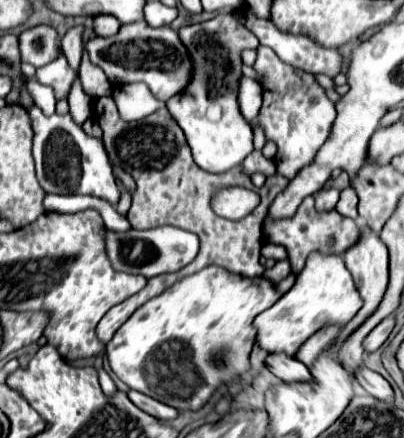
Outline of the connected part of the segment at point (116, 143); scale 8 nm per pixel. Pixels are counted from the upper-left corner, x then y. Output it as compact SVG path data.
M100 97L94 101L94 117L104 131L102 141L104 141L106 153L110 157L110 163L126 169L136 181L136 189L130 193L132 205L126 215L130 225L134 229L152 229L152 227L160 227L160 225L172 225L172 227L190 231L190 233L198 235L198 239L200 239L200 251L196 255L196 261L192 261L188 267L184 267L172 275L158 275L158 277L148 279L144 291L136 293L134 297L126 299L120 305L112 307L102 317L102 321L98 323L98 329L96 329L100 341L108 343L112 339L112 335L126 323L126 319L140 305L144 305L148 299L160 295L162 291L172 287L182 277L192 275L212 263L220 265L236 275L242 275L242 277L260 277L264 273L264 267L260 265L262 221L264 221L264 215L268 213L268 207L274 201L274 197L286 187L286 179L282 175L274 173L266 179L266 183L262 187L262 201L250 215L246 215L240 221L228 221L224 217L218 217L210 209L210 191L214 191L216 187L230 187L230 185L240 185L240 187L250 189L252 181L244 173L242 165L234 167L232 171L218 173L218 175L200 169L192 159L192 153L190 153L190 147L186 143L182 129L172 119L172 115L168 113L166 107L158 109L156 113L152 113L140 121L126 123L118 117L114 101L110 97Z

